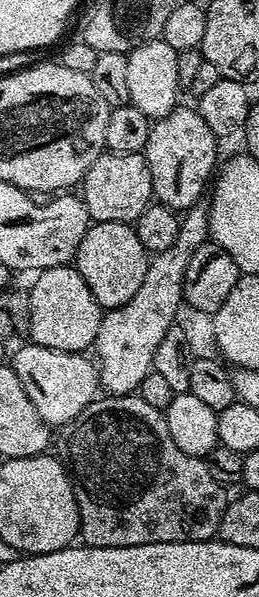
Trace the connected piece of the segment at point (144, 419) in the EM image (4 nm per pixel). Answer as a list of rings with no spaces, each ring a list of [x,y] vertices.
[[[139,394],[127,396],[105,395],[92,401],[78,418],[67,425],[68,432],[68,460],[66,467],[72,478],[72,489],[78,502],[80,511],[80,535],[79,539],[89,548],[121,548],[122,546],[142,546],[143,544],[161,544],[162,542],[190,542],[191,540],[210,540],[219,533],[224,505],[226,503],[225,485],[215,480],[214,475],[208,469],[207,459],[190,454],[182,454],[178,450],[174,438],[170,438],[170,430],[164,421],[164,413],[159,408],[150,406]]]

